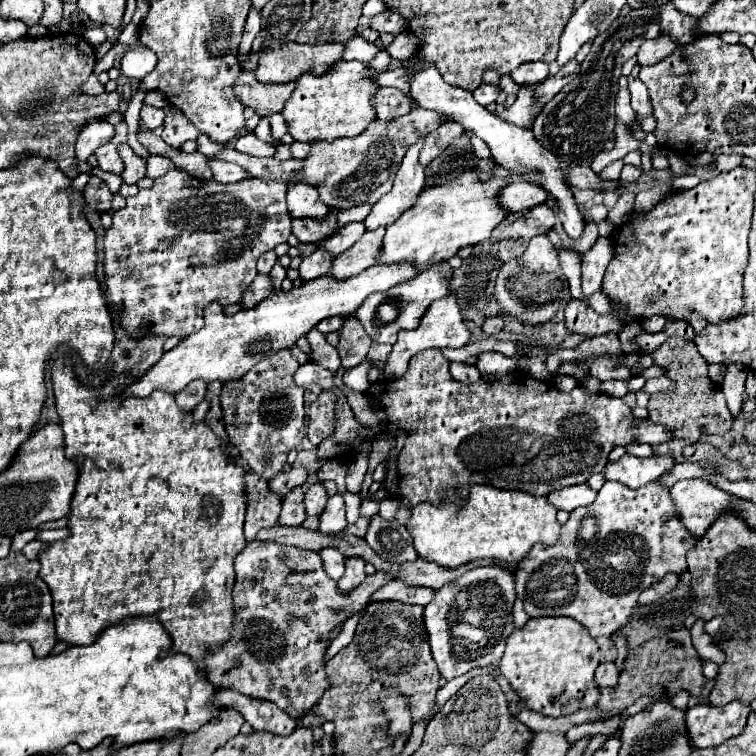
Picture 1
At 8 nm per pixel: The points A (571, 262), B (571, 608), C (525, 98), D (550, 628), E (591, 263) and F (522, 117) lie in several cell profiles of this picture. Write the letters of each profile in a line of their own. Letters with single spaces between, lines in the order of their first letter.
A
B
C F
D
E

